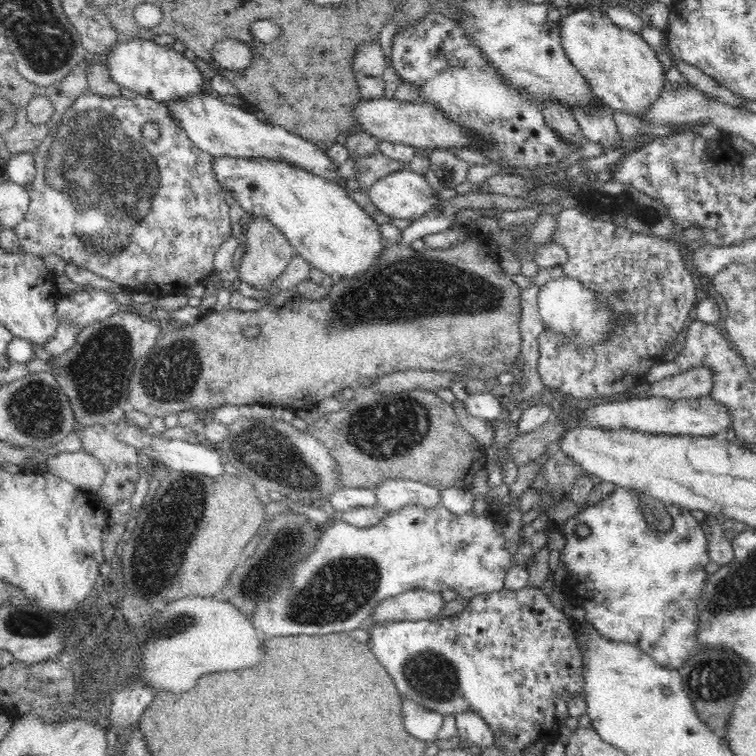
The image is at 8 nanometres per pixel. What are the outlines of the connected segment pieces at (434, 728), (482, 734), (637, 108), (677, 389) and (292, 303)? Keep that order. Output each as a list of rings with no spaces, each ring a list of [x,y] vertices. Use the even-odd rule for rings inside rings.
[[[402,694],[401,696],[406,730],[422,742],[436,742],[444,715],[432,712]]]
[[[473,712],[456,714],[457,736],[464,745],[480,746],[488,748],[492,746],[494,737],[486,721]]]
[[[598,8],[570,9],[559,21],[562,47],[597,98],[613,111],[634,116],[645,113],[664,88],[666,72],[641,36],[619,28]]]
[[[696,367],[682,374],[674,374],[653,382],[648,397],[669,398],[670,400],[690,400],[702,398],[710,394],[713,385],[713,375],[706,368]]]
[[[466,235],[460,242],[449,246],[447,249],[423,248],[416,251],[409,244],[400,242],[387,245],[377,256],[376,262],[360,278],[342,278],[335,281],[334,286],[328,290],[328,294],[320,300],[312,300],[302,297],[296,287],[288,290],[281,290],[274,294],[268,302],[262,303],[259,310],[240,311],[232,308],[223,311],[212,311],[204,313],[199,321],[189,325],[176,325],[163,332],[156,339],[156,344],[152,350],[142,357],[134,367],[129,382],[128,408],[144,412],[148,417],[159,416],[163,418],[169,414],[179,413],[183,410],[196,412],[199,418],[212,414],[216,408],[224,404],[266,404],[274,407],[285,407],[286,410],[292,408],[306,408],[310,404],[320,402],[322,398],[332,397],[334,392],[341,391],[343,388],[363,388],[370,387],[376,379],[387,374],[400,373],[409,370],[430,370],[434,372],[453,372],[462,379],[478,379],[484,383],[490,378],[496,378],[502,372],[510,372],[516,363],[516,358],[521,354],[521,330],[520,303],[521,290],[510,277],[506,276],[500,266],[484,252],[484,246],[476,240],[476,236]],[[248,326],[258,326],[260,334],[254,338],[244,335],[244,329]]]

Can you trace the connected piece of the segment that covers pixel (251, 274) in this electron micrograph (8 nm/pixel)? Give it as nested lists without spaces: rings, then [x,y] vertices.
[[[250,217],[247,223],[247,234],[245,235],[245,252],[243,254],[238,281],[252,286],[252,289],[268,292],[274,289],[273,285],[279,280],[286,266],[290,264],[295,255],[293,246],[288,242],[285,234],[277,228],[267,218]]]

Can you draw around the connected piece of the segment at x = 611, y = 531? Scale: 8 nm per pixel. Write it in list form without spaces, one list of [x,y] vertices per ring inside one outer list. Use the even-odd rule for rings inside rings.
[[[616,487],[614,492],[608,497],[604,497],[602,501],[588,506],[582,513],[577,513],[574,517],[568,518],[561,531],[561,534],[566,538],[566,546],[562,552],[560,552],[561,564],[563,564],[564,570],[569,571],[568,574],[570,574],[570,580],[568,580],[568,584],[566,584],[568,590],[570,590],[570,594],[566,594],[566,596],[568,596],[568,600],[574,598],[572,604],[580,604],[580,606],[582,606],[582,612],[586,615],[585,617],[594,625],[594,628],[599,632],[602,638],[637,646],[646,654],[649,654],[660,666],[665,666],[669,669],[680,668],[686,660],[690,660],[690,658],[694,656],[695,646],[697,645],[697,626],[700,625],[701,617],[701,614],[698,613],[697,602],[703,595],[704,585],[706,584],[708,576],[705,571],[706,565],[710,562],[708,556],[708,539],[706,539],[706,534],[704,534],[702,530],[701,522],[692,517],[690,511],[679,507],[674,510],[674,516],[671,517],[673,527],[670,530],[658,531],[651,529],[648,527],[642,512],[642,501],[642,496],[636,491]],[[578,524],[587,524],[588,528],[590,528],[590,536],[578,538],[574,533],[574,528],[576,528]]]

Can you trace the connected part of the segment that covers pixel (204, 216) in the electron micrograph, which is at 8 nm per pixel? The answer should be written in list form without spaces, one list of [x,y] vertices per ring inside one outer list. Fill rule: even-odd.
[[[86,92],[64,113],[64,116],[55,124],[54,128],[44,138],[44,141],[32,152],[35,162],[36,176],[30,184],[25,185],[30,195],[29,209],[24,220],[15,226],[21,248],[26,254],[32,256],[60,256],[66,264],[75,264],[80,268],[91,270],[93,274],[112,281],[133,292],[145,292],[156,297],[168,296],[168,294],[184,293],[184,290],[202,284],[214,272],[214,259],[218,248],[228,238],[232,237],[232,223],[228,214],[229,206],[224,200],[226,189],[218,183],[215,170],[212,168],[215,156],[196,147],[192,140],[182,131],[181,126],[171,117],[166,103],[158,102],[152,98],[137,95],[135,98],[126,99],[120,95],[98,96],[93,92]],[[148,122],[156,122],[160,128],[160,138],[156,142],[142,136],[142,128]]]

